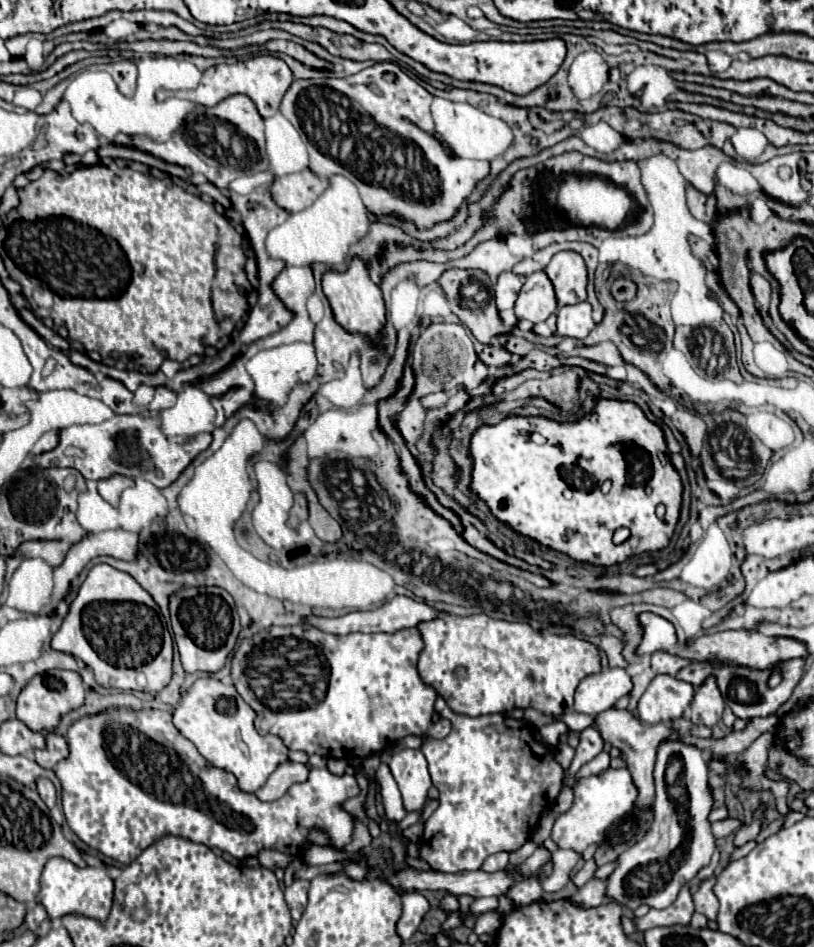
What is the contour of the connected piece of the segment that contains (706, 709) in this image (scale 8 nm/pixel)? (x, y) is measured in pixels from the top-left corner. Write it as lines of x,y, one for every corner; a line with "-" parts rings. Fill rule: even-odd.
712,675
700,687
696,687
690,709
692,709
690,719
694,725
712,727
720,721
722,711
724,711
724,701
716,685
716,679

